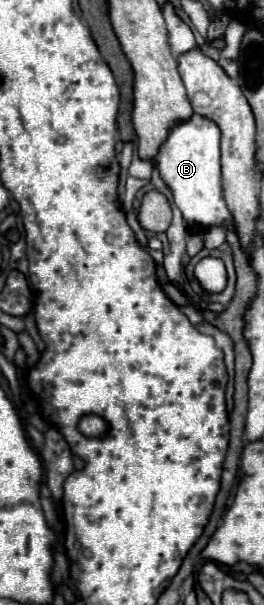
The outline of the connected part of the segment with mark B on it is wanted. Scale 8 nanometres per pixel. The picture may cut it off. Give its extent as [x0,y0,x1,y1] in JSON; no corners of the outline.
[156,115,232,227]

